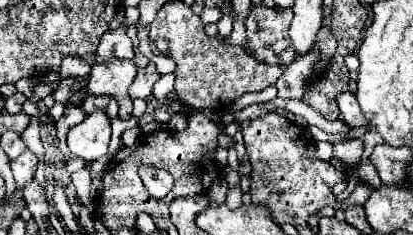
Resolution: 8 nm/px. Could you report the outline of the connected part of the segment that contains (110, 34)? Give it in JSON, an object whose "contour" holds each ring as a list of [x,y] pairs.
{"contour":[[[125,17],[121,19],[117,29],[109,29],[103,33],[97,55],[95,55],[95,63],[99,61],[107,61],[111,57],[117,59],[133,59],[133,43],[127,35],[127,21]]]}

